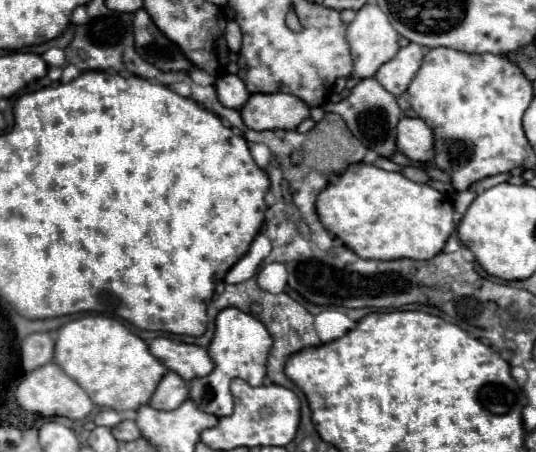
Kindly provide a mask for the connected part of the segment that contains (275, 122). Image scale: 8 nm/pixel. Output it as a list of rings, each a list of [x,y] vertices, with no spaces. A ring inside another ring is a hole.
[[[252,94],[240,116],[252,130],[296,130],[310,116],[310,108],[290,94]]]

